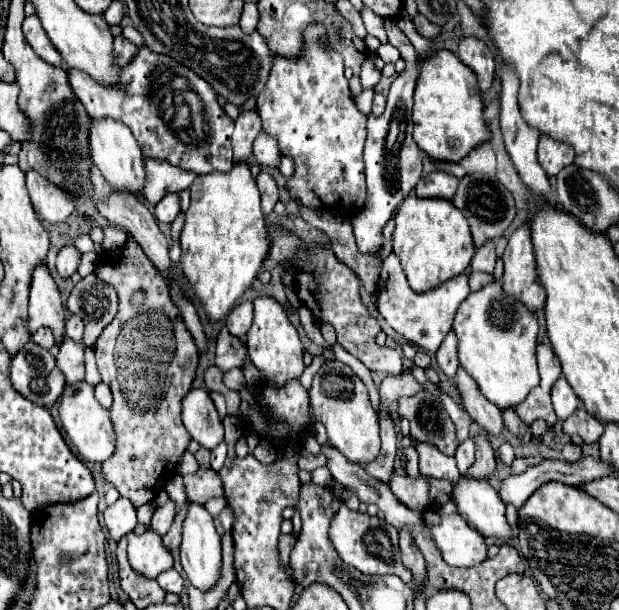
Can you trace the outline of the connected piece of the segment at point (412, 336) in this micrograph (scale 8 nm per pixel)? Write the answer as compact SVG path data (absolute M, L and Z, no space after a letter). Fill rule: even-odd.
M390 253L388 259L382 263L382 273L380 273L380 299L378 299L378 311L386 319L386 323L400 333L410 345L422 347L428 355L434 355L448 331L452 329L452 321L456 315L458 305L468 297L468 277L462 273L458 277L452 277L444 281L440 287L424 293L416 293L410 289L406 275L402 271L400 259Z

